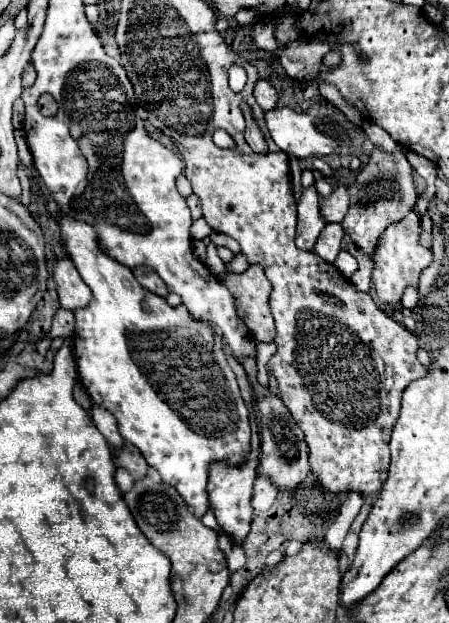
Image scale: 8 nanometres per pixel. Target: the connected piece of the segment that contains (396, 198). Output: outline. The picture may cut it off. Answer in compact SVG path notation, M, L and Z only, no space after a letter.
M375 149L369 163L363 167L363 171L357 175L357 181L349 185L351 195L351 207L341 221L345 233L355 241L357 247L361 247L365 253L373 251L375 241L379 233L393 221L403 219L409 209L415 207L417 189L411 177L411 165L405 159L405 151L397 151L393 155Z

